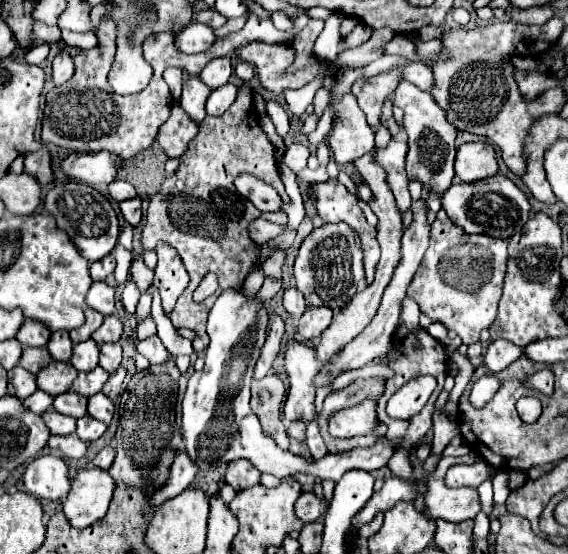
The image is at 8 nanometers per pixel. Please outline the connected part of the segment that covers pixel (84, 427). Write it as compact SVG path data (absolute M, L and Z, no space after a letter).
M84 416L84 418L78 420L78 430L76 430L76 434L78 434L84 442L98 440L104 432L106 432L106 424L100 422L100 420L94 420L94 418L90 418L90 416Z

